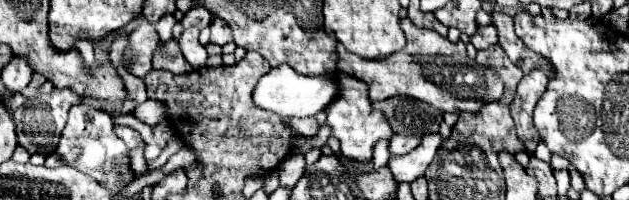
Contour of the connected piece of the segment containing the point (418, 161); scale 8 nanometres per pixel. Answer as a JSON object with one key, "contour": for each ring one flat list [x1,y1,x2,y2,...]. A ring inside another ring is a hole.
{"contour":[[425,135,421,145,415,147,411,153,407,155,399,155,399,157,391,157,389,161,389,169,393,173,393,177,399,183,411,183,417,177,425,175,425,169,429,167,429,163,433,161,439,145,441,145,441,135]]}

